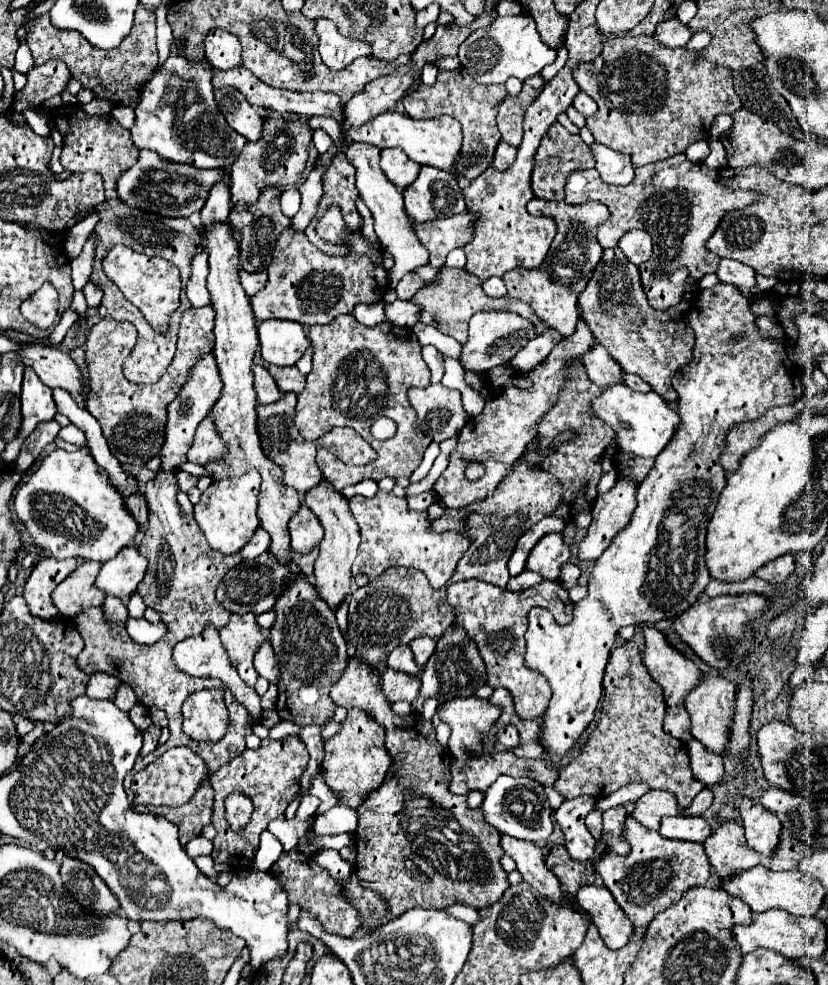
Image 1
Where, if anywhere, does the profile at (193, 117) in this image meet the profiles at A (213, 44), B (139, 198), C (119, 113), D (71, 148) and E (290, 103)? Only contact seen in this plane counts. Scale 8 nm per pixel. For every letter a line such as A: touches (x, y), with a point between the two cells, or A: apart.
A: touches (208, 63)
B: touches (181, 162)
C: touches (135, 117)
D: touches (132, 140)
E: touches (210, 79)

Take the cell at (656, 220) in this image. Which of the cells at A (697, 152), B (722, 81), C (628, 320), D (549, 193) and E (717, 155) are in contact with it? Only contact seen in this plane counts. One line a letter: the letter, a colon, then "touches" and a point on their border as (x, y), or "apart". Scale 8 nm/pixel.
A: touches (692, 161)
B: touches (659, 159)
C: touches (647, 298)
D: touches (569, 176)
E: touches (710, 167)

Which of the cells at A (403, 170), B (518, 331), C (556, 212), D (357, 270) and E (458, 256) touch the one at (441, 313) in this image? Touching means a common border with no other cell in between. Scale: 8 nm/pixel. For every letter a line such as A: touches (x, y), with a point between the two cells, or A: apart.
A: apart
B: touches (499, 310)
C: touches (531, 308)
D: apart
E: touches (454, 267)

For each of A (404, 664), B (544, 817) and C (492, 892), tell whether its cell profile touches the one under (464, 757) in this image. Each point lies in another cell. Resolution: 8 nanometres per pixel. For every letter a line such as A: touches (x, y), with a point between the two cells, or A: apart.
A: apart
B: touches (515, 777)
C: touches (450, 775)

